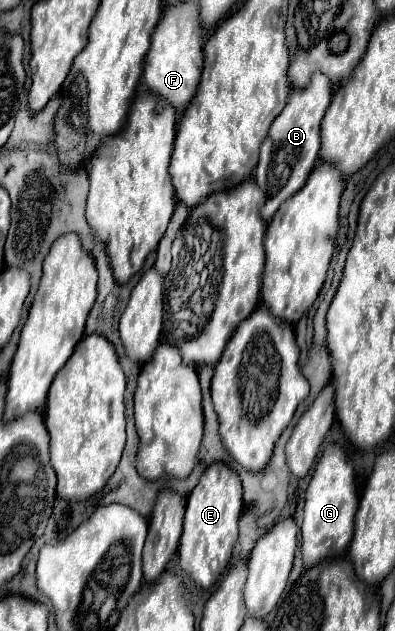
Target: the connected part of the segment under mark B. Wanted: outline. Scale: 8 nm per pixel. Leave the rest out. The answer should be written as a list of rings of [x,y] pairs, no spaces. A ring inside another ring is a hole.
[[[316,72],[306,88],[292,90],[286,108],[272,122],[270,132],[260,150],[260,162],[254,172],[256,184],[266,196],[264,206],[260,210],[266,222],[272,220],[282,202],[286,202],[294,192],[298,192],[304,186],[308,174],[316,166],[320,150],[320,122],[330,106],[330,100],[332,100],[332,84],[324,74]]]

